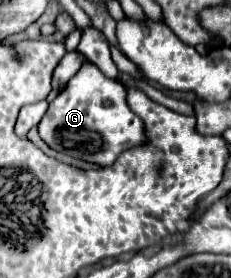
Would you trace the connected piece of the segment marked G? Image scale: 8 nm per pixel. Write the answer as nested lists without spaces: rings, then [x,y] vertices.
[[[86,61],[50,103],[46,115],[38,123],[38,135],[60,153],[100,167],[112,165],[122,151],[146,143],[144,121],[132,113],[126,95],[126,87],[120,81],[108,79],[96,65]]]

